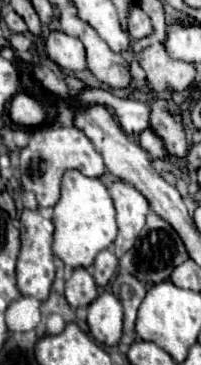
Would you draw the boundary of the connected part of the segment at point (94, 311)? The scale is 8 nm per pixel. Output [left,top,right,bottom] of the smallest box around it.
[87,292,123,346]

